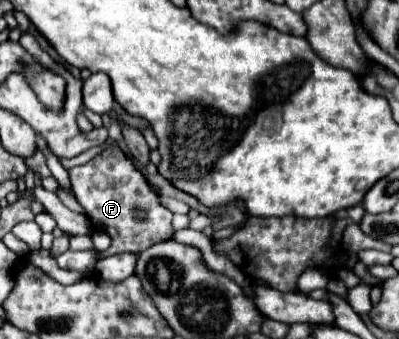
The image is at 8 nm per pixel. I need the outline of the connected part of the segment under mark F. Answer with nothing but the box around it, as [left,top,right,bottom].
[68,146,174,260]

